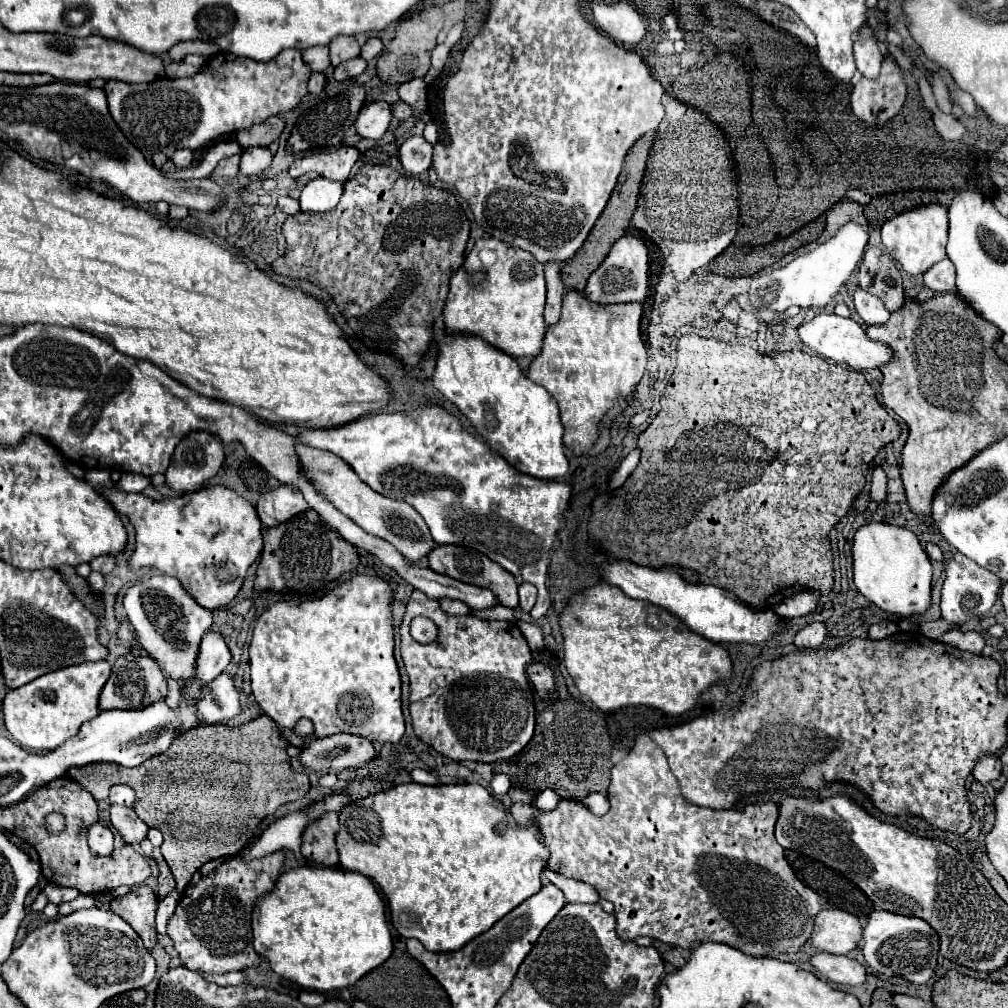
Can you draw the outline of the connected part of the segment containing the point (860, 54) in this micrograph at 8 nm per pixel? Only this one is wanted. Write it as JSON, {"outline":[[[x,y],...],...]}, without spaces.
{"outline":[[[870,27],[860,29],[860,35],[854,41],[854,59],[856,59],[856,69],[866,79],[878,79],[884,57],[876,45],[876,39]]]}

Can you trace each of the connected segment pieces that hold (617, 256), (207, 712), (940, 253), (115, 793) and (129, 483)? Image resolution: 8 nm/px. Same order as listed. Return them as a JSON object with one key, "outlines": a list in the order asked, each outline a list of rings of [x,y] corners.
{"outlines":[[[[634,235],[620,237],[620,241],[616,241],[610,249],[606,261],[590,275],[584,293],[590,301],[602,305],[644,301],[648,297],[648,249],[644,241]]],[[[222,673],[216,681],[212,681],[202,695],[202,701],[198,701],[198,719],[216,725],[216,723],[228,723],[238,713],[242,713],[238,691],[234,687],[234,681],[228,673]]],[[[924,205],[882,225],[882,243],[886,251],[900,263],[908,275],[922,275],[934,263],[946,257],[946,237],[948,237],[948,211],[942,205]]],[[[114,785],[110,789],[110,803],[116,803],[116,805],[126,805],[130,809],[134,809],[134,789],[132,787],[126,787],[126,785]]],[[[122,473],[122,479],[116,483],[116,489],[124,491],[124,493],[140,493],[148,485],[150,485],[148,477],[142,477],[136,473]]]]}

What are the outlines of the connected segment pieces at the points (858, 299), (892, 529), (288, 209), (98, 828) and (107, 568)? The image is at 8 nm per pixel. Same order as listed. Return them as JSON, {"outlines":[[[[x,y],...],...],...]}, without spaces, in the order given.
{"outlines":[[[[856,287],[854,295],[854,305],[856,305],[856,311],[858,315],[864,319],[866,325],[872,325],[872,323],[886,323],[888,317],[890,317],[890,311],[884,307],[884,303],[874,297],[870,291],[862,289],[862,287]]],[[[868,523],[856,531],[852,555],[854,583],[868,601],[902,619],[926,613],[932,603],[932,565],[912,531],[888,523]]],[[[288,195],[278,197],[278,207],[280,207],[286,215],[294,215],[294,213],[298,213],[298,211],[300,211],[298,201],[296,201],[296,199],[292,199],[292,197],[288,197]]],[[[94,823],[88,831],[86,831],[86,839],[88,839],[88,847],[94,855],[110,855],[112,853],[112,831],[100,823]]],[[[102,555],[102,557],[96,557],[90,561],[90,567],[92,571],[100,571],[100,573],[110,573],[114,569],[114,557],[112,555]]]]}

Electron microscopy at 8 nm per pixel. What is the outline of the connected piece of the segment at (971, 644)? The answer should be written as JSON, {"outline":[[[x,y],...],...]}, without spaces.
{"outline":[[[954,629],[954,631],[946,633],[940,641],[946,645],[954,645],[962,651],[970,651],[970,653],[982,653],[982,649],[984,649],[984,637],[978,631]]]}

